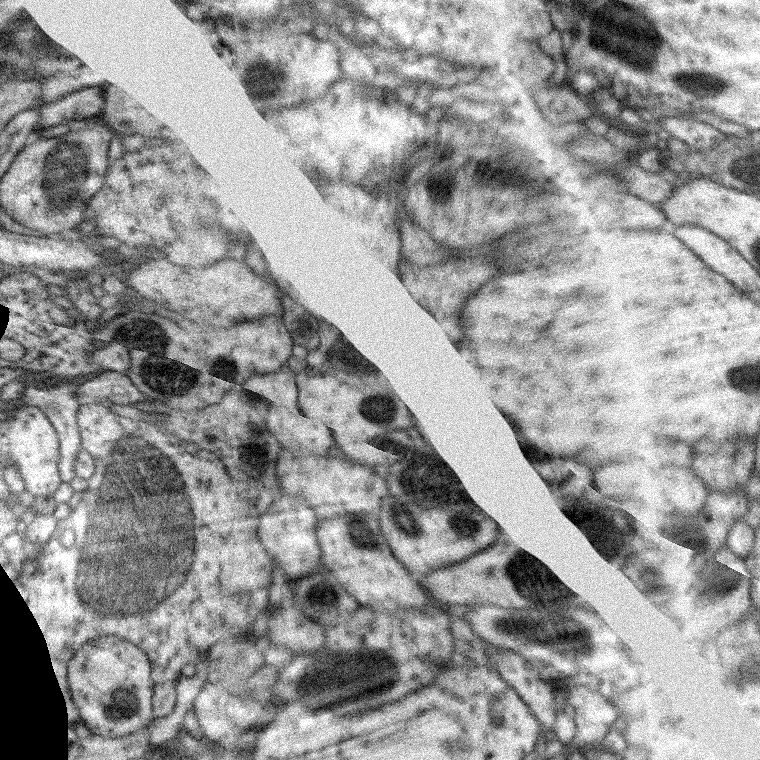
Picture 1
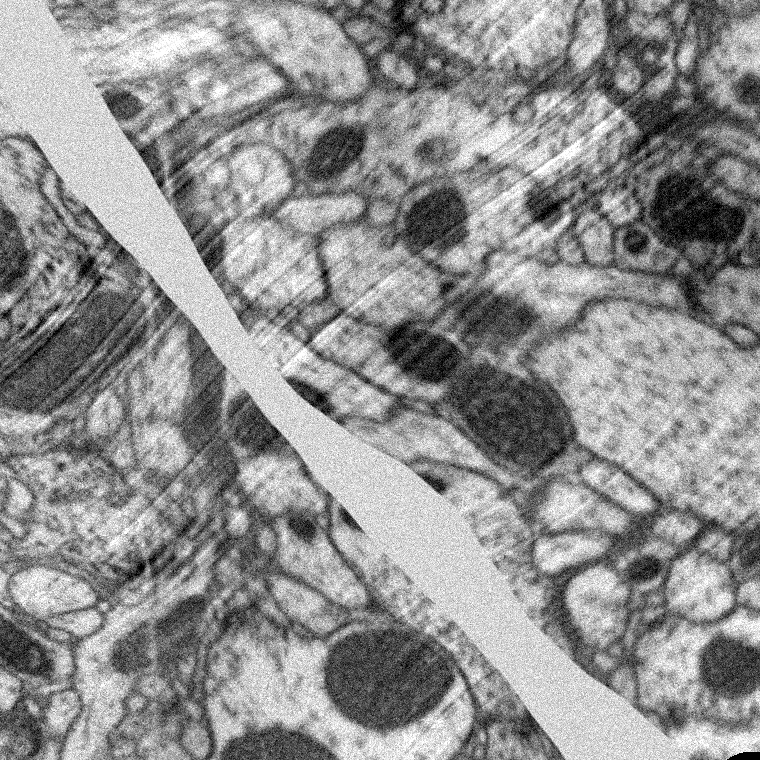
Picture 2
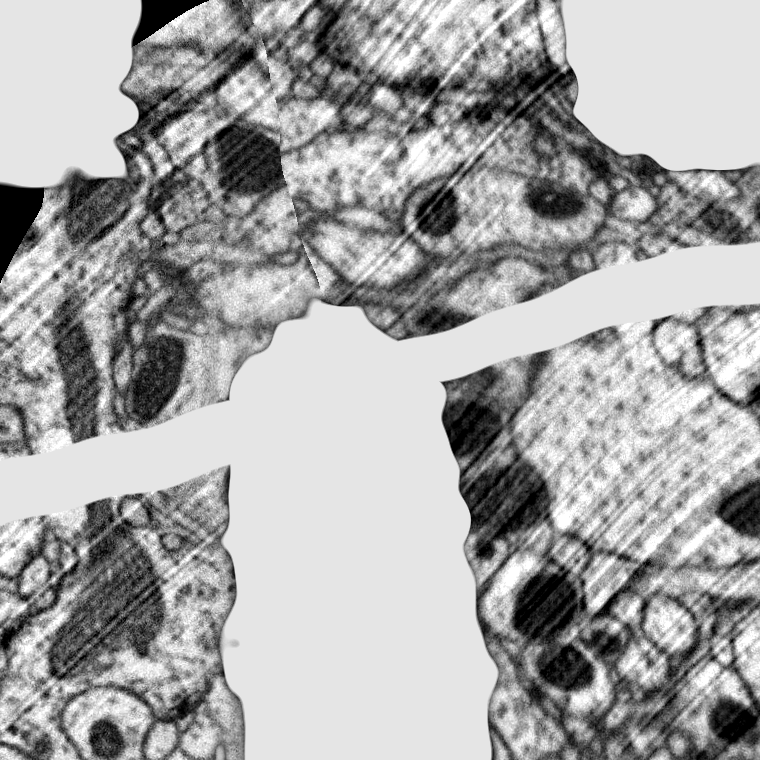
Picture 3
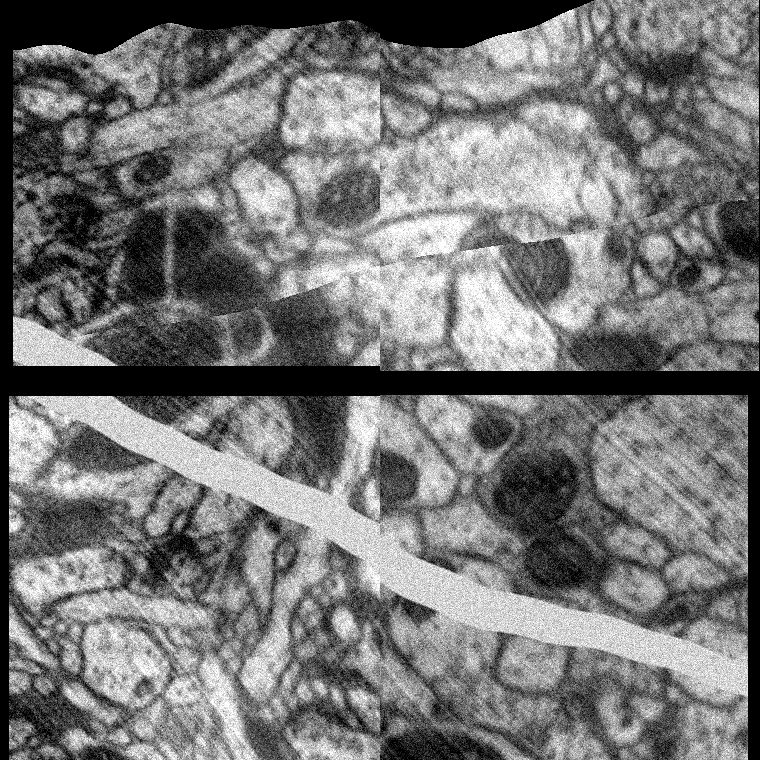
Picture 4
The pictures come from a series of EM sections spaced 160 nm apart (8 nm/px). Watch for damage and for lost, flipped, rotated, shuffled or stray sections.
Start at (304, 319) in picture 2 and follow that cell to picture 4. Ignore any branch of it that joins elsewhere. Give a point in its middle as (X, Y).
(421, 360)

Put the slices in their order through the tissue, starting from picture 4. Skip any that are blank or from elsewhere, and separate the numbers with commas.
4, 2, 3, 1

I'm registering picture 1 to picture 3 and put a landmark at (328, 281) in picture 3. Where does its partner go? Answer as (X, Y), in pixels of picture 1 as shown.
(307, 323)

